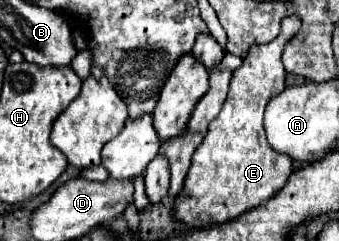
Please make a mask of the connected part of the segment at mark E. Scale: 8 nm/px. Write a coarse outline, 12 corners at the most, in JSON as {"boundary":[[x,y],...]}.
{"boundary":[[284,18],[252,46],[192,156],[174,214],[230,222],[288,182],[264,110],[286,88]]}

